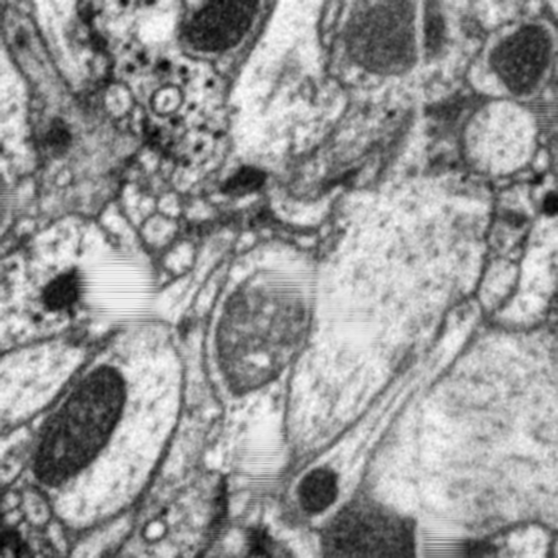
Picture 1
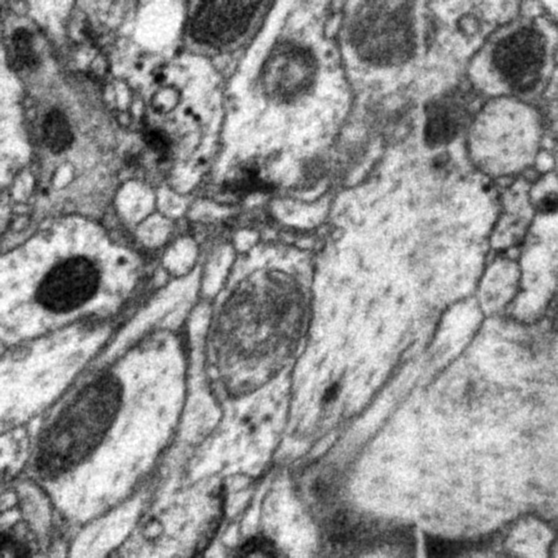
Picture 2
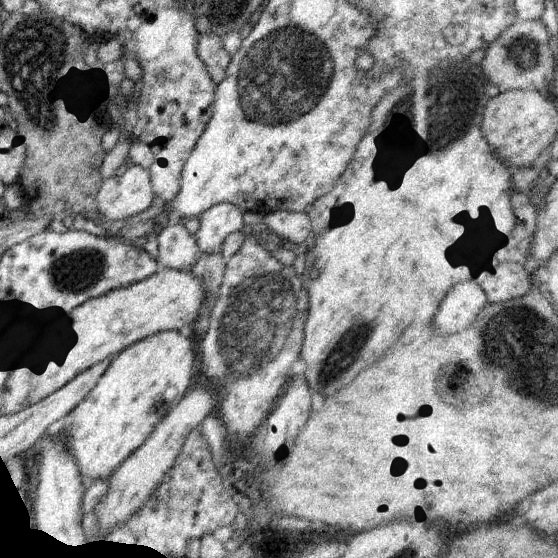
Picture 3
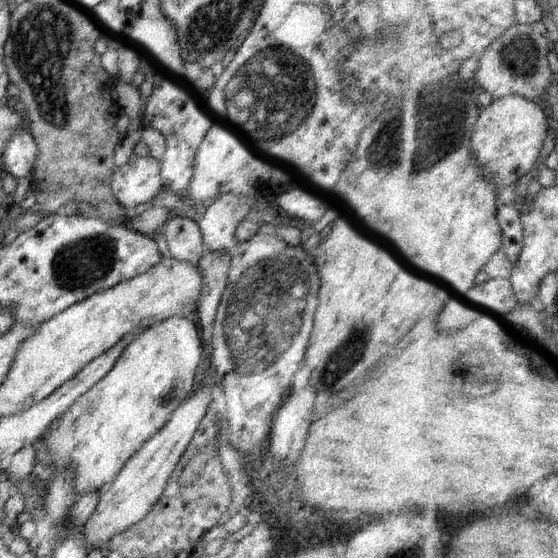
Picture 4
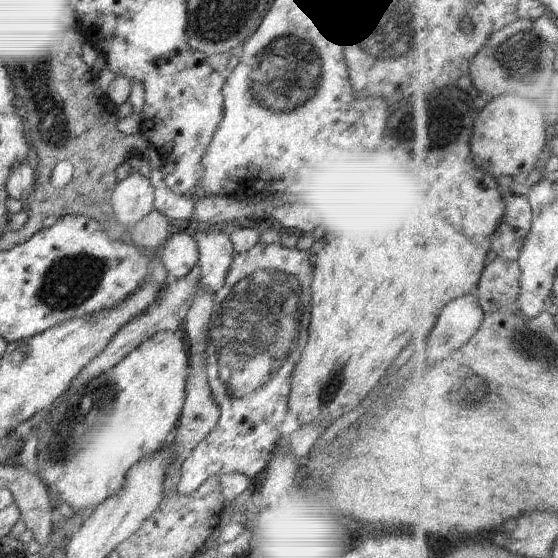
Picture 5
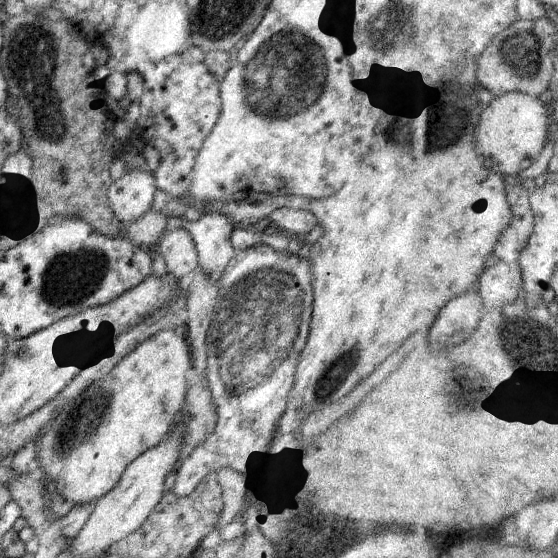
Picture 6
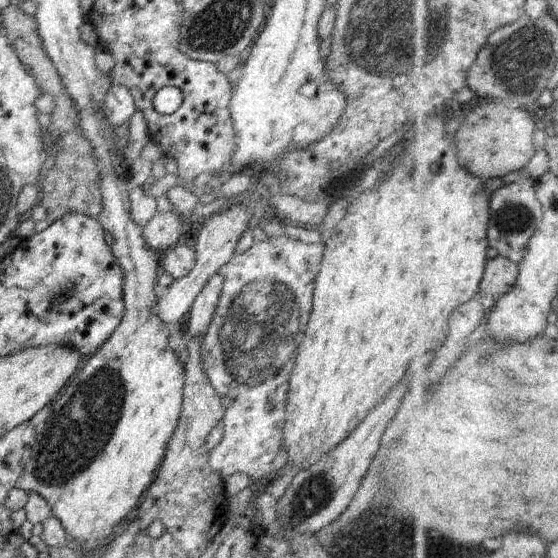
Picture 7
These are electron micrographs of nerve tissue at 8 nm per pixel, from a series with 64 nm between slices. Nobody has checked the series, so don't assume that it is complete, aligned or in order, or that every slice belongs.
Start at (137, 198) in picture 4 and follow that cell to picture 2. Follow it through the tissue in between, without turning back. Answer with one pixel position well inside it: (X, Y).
(135, 201)

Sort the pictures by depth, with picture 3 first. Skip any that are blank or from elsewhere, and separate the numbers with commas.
3, 4, 6, 5, 2, 1, 7

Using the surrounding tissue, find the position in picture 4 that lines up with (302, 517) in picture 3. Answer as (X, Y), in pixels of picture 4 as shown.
(309, 508)

